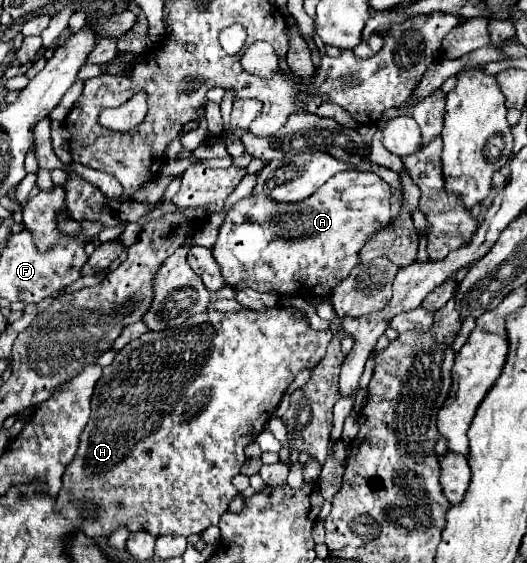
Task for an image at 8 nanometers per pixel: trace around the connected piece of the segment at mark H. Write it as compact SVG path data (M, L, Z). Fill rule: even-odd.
M274 307L274 309L264 309L264 311L252 311L252 309L240 309L240 311L206 311L202 315L196 315L194 319L182 323L180 327L170 327L164 331L148 331L142 337L130 341L122 351L116 353L112 365L104 367L104 373L100 377L100 381L94 387L92 393L92 413L90 419L80 435L80 445L78 451L74 455L74 459L70 461L70 465L66 467L64 475L62 475L62 489L56 497L56 505L54 511L60 513L62 507L66 503L82 503L82 501L94 501L98 505L98 509L94 511L86 511L84 513L84 521L80 525L80 531L88 537L88 539L102 539L112 535L120 525L124 525L130 533L134 531L148 531L150 535L192 535L192 533L202 533L204 529L208 529L210 525L218 525L220 515L228 509L228 503L232 501L234 495L238 495L236 487L232 485L232 477L240 473L240 467L244 463L244 447L248 443L252 443L262 431L264 425L270 421L270 417L274 415L282 395L286 393L288 385L294 381L294 377L298 375L298 371L314 367L326 353L326 347L332 339L332 331L314 331L310 329L308 321L302 319L302 311L292 309L292 307Z

